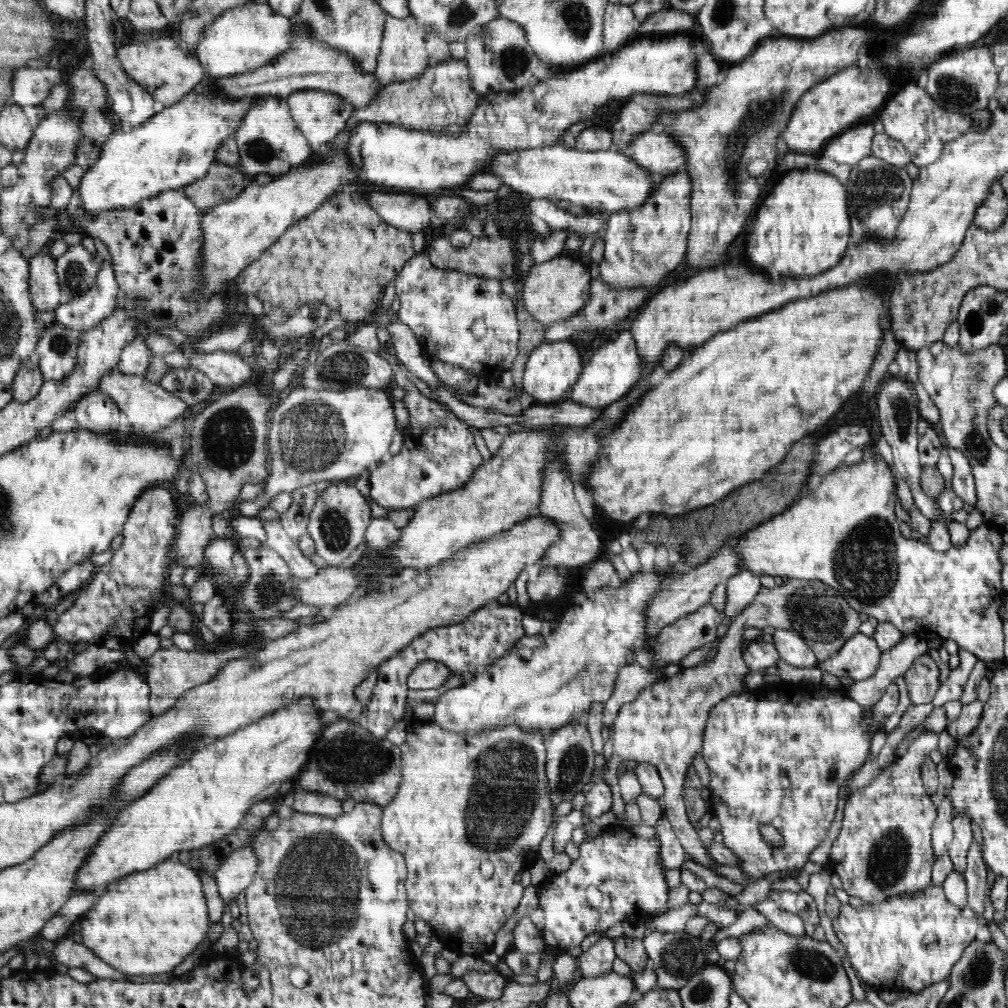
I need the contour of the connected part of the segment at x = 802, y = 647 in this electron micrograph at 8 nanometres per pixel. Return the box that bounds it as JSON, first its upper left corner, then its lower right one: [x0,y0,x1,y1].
[773,629,821,667]

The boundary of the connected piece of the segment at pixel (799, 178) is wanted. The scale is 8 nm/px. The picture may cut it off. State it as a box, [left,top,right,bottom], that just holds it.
[743,169,851,276]

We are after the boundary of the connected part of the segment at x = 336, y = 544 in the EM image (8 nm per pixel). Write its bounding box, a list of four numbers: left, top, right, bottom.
[307,481,372,567]

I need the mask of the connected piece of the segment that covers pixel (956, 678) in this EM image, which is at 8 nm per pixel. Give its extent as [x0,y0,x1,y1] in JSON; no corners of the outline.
[931,647,979,707]

